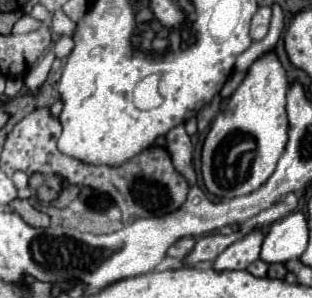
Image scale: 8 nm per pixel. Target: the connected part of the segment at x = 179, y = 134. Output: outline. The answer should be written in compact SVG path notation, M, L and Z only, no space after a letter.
M176 126L166 134L166 142L168 142L168 152L172 156L174 168L184 176L189 186L197 183L197 177L192 166L192 144L191 139L184 126Z

